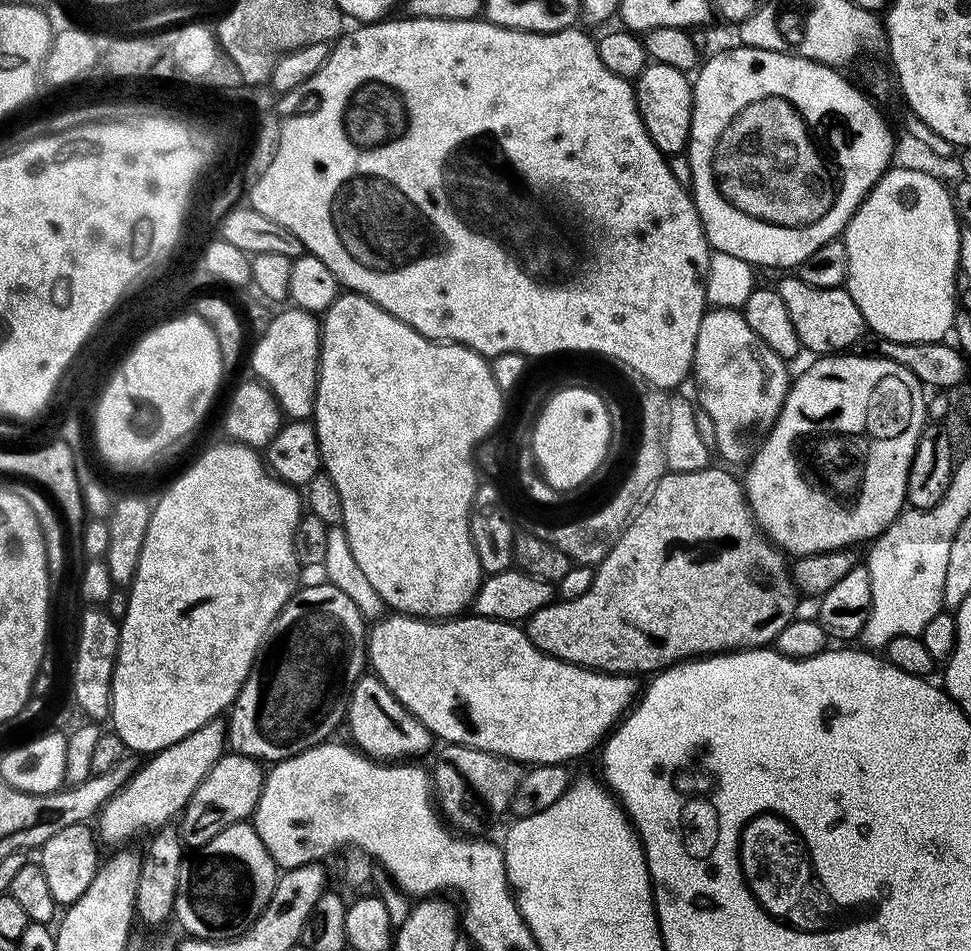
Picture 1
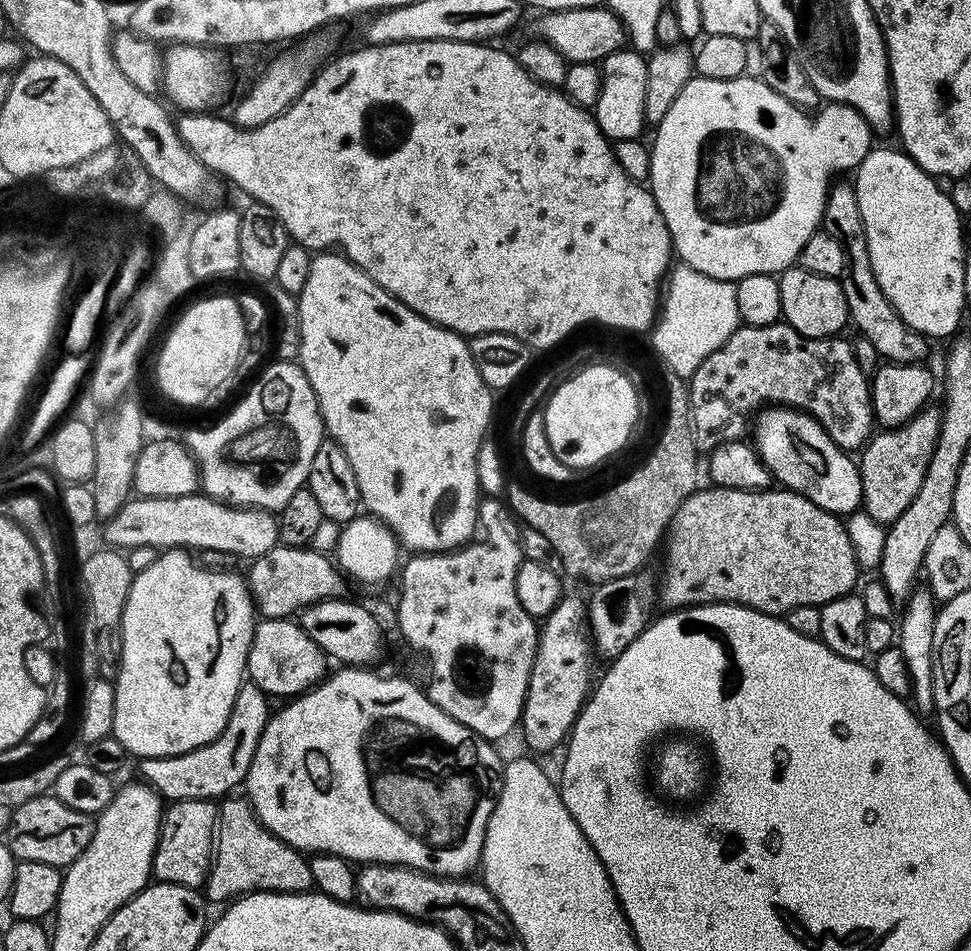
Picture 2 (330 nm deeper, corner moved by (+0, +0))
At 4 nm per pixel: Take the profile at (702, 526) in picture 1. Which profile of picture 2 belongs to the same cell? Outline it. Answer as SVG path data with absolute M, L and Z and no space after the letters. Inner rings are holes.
M707 486L708 488L701 487L699 490L692 493L682 502L682 506L674 514L671 524L668 525L666 533L666 543L663 545L664 552L668 555L668 561L664 564L664 581L661 579L658 584L658 600L661 605L665 604L665 609L679 610L681 608L691 608L698 604L740 604L743 608L753 608L756 612L767 612L770 616L777 618L783 617L790 610L794 610L794 606L819 606L830 602L834 598L842 598L843 596L853 595L854 589L852 588L856 584L856 579L862 575L862 569L860 563L854 558L854 546L850 546L850 538L848 537L848 529L845 521L839 516L835 516L832 512L822 510L818 506L814 506L814 502L810 502L802 494L797 492L790 492L783 486L769 486L766 488L759 488L758 491L754 490L734 490L733 488L717 488L715 486Z

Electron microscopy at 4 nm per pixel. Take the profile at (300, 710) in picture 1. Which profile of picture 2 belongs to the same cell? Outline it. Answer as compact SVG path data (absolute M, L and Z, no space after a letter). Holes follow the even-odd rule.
M245 682L240 685L238 698L234 698L234 710L218 738L206 746L198 746L186 754L177 756L150 756L139 761L143 783L148 784L165 801L211 800L224 798L231 788L236 788L248 779L258 742L270 715L269 697L256 684Z

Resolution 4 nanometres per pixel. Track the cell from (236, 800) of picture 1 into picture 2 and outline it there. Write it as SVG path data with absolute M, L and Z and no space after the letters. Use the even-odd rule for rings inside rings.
M178 800L167 805L164 813L164 821L160 824L160 840L156 843L156 853L152 859L152 874L159 883L177 884L178 886L186 886L187 888L199 889L201 885L208 879L208 872L212 869L212 861L214 859L214 841L218 831L218 808L211 800Z

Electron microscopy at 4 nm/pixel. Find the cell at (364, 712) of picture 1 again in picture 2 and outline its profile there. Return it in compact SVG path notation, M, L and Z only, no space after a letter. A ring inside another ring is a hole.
M261 619L250 642L246 676L269 697L295 698L315 688L329 675L328 664L330 665L329 657L325 656L318 642L314 642L314 638L310 638L310 634L306 634L304 627L295 619Z

